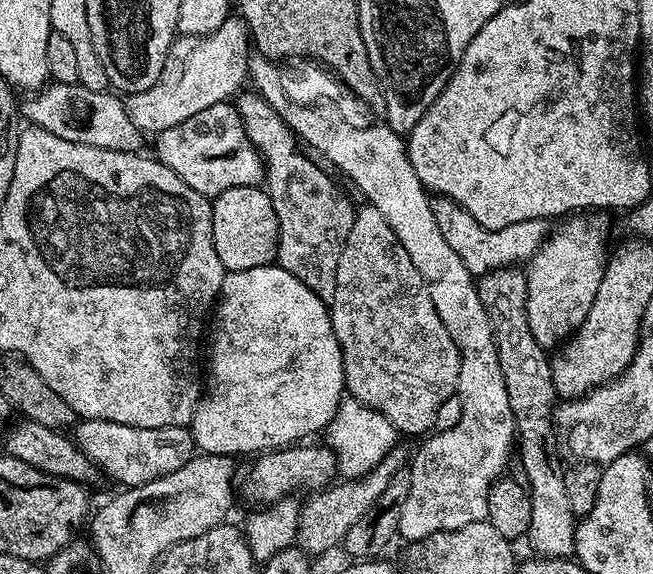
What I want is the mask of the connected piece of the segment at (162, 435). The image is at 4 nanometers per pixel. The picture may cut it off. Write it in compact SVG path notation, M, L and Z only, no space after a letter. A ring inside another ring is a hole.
M81 419L75 425L74 439L82 454L86 454L86 458L90 458L106 476L113 476L120 486L130 488L137 488L139 484L178 470L178 466L194 455L191 431L178 426L143 428L105 420Z

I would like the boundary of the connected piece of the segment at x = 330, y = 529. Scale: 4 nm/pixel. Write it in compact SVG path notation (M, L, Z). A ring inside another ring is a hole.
M403 446L394 447L390 450L390 454L386 454L386 458L382 458L378 466L374 466L374 470L370 470L359 480L343 479L309 495L300 506L295 547L309 554L328 552L331 548L339 549L344 543L350 526L354 526L354 522L358 522L358 518L362 518L364 512L369 512L376 506L378 498L382 498L382 490L386 490L386 486L390 484L390 478L394 478L394 474L405 471L409 460L410 452L407 452Z

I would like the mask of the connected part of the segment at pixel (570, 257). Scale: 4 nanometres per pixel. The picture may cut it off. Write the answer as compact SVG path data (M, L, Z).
M576 214L565 219L561 223L565 224L557 232L555 229L527 261L526 314L530 318L534 342L545 350L555 349L575 336L582 322L586 322L594 298L598 298L598 286L602 286L610 249L607 230L592 216L595 215Z

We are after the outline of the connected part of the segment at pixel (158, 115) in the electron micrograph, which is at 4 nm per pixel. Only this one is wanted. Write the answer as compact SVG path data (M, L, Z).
M232 14L228 20L222 22L220 26L212 33L205 36L188 36L188 35L177 35L176 39L172 41L170 50L166 54L166 62L162 66L162 74L158 78L158 82L154 82L154 86L150 86L150 90L145 92L134 92L127 97L126 107L128 109L128 117L130 122L134 122L134 126L140 129L141 133L148 134L159 134L162 130L170 130L170 126L178 126L178 122L186 122L186 118L194 118L194 114L198 114L201 110L206 110L206 106L214 106L215 104L223 104L229 98L235 97L237 93L245 87L244 82L249 79L249 57L247 54L249 48L250 52L250 33L247 24L240 19L239 15Z

